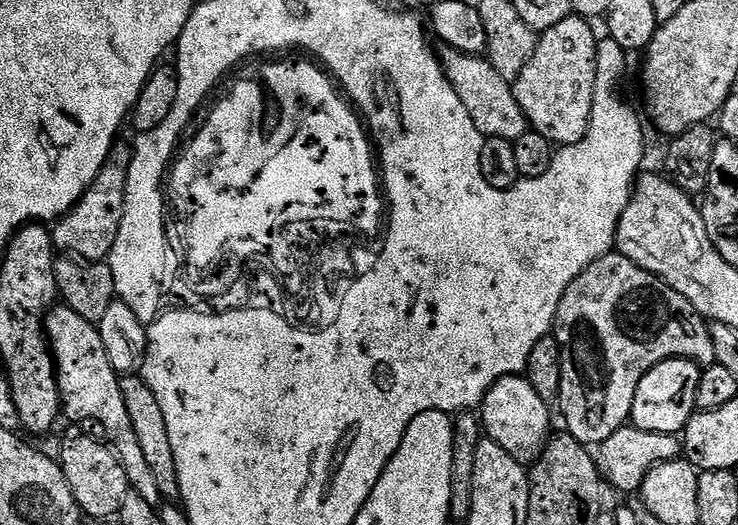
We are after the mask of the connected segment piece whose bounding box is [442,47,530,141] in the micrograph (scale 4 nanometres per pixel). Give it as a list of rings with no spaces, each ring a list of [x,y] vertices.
[[[445,47],[443,75],[452,83],[458,98],[462,98],[462,106],[474,118],[474,126],[486,138],[502,138],[503,140],[517,140],[522,134],[530,131],[526,114],[522,114],[522,106],[518,106],[518,98],[514,98],[512,84],[483,55],[472,55],[459,52],[458,49]]]

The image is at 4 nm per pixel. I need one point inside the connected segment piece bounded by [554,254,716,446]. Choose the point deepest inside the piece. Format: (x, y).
(616, 321)

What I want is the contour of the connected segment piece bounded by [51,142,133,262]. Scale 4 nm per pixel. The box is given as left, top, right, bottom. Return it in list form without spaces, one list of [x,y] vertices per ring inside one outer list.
[[[117,142],[106,158],[98,178],[94,180],[84,197],[76,203],[65,216],[51,229],[52,241],[56,243],[56,251],[79,258],[85,262],[104,262],[114,250],[114,242],[118,239],[118,229],[122,226],[122,218],[126,210],[126,178],[132,162],[133,149]]]

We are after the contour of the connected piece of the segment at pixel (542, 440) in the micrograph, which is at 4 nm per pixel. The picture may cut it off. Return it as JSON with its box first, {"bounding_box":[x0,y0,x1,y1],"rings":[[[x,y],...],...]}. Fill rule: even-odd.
{"bounding_box":[478,375,552,466],"rings":[[[523,375],[503,376],[486,394],[484,403],[478,409],[482,421],[483,431],[487,439],[498,442],[510,458],[519,464],[531,466],[544,453],[544,445],[550,439],[552,416],[549,405],[542,398],[538,398],[538,390],[530,386],[530,382]]]}

